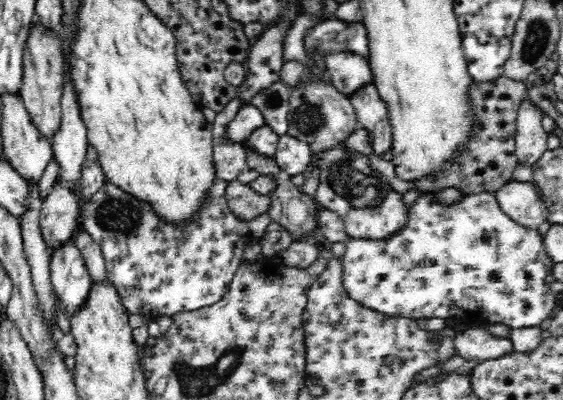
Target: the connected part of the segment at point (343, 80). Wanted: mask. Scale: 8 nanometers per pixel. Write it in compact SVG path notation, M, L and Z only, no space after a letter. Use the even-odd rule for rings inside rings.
M334 52L326 56L325 62L330 84L348 98L373 82L366 57L352 52Z

